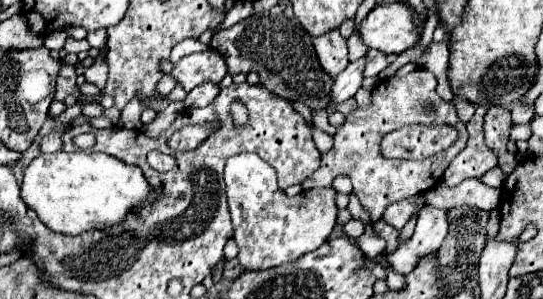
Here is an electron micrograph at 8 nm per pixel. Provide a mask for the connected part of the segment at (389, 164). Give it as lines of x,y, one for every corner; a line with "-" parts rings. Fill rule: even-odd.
418,67
406,77
392,77
378,83
378,87
372,91
370,107
358,109
356,113
346,117
346,123
334,135
334,147
326,155
322,155
322,165
318,167
316,173
312,173
312,177
308,177
302,183
302,187
306,191
312,187
330,187
336,175
348,175
352,179
354,193
358,195
362,207
370,213
370,219
376,223
378,219
382,219
382,213
390,203
424,193
438,184
442,173
446,171
454,157
466,147
466,141
468,141
468,131
464,123
458,119
454,103
444,101
436,93
436,77
430,71
-
412,123
424,123
424,125
450,123
458,129
460,137
454,145
422,160
382,157
380,139
386,133

